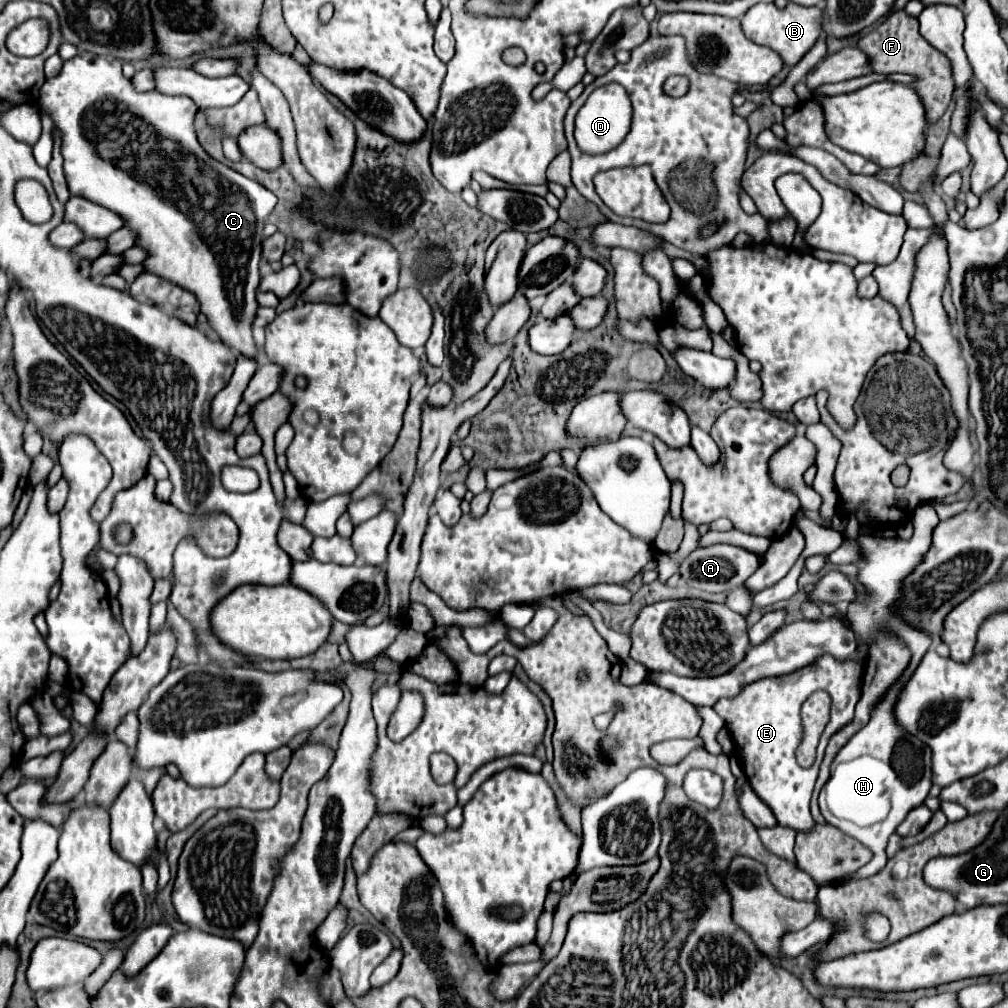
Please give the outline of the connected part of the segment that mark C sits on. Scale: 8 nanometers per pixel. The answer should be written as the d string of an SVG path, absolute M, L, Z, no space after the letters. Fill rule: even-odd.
M79 53L77 57L73 57L71 61L65 61L61 73L57 77L51 77L43 83L41 91L39 91L39 99L37 99L39 107L45 107L49 111L49 115L53 117L59 133L61 133L61 155L65 159L63 167L65 167L65 179L69 185L69 191L73 195L85 197L89 201L97 201L103 207L109 207L113 211L117 211L117 215L121 215L125 221L129 221L127 225L139 235L139 243L141 247L145 247L149 251L149 257L145 259L145 269L149 273L161 275L163 279L169 279L173 283L177 283L179 287L191 291L199 303L201 303L201 313L207 315L211 329L215 331L215 335L229 345L231 349L251 357L251 359L259 359L259 353L255 349L255 341L251 335L251 323L257 311L257 301L255 301L255 293L257 293L257 285L259 285L259 261L261 261L261 233L263 233L263 225L265 225L265 217L271 215L271 211L277 205L277 197L265 189L263 185L259 185L253 179L247 179L245 175L233 171L231 167L215 161L211 155L207 155L207 151L199 145L197 141L197 133L195 133L195 113L197 107L191 99L187 97L171 97L171 95L163 95L159 91L149 91L149 93L139 93L133 89L131 81L123 77L121 73L121 61L117 59L105 59L93 53Z

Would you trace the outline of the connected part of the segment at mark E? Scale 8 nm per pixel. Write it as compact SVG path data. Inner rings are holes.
M821 655L821 659L815 659L815 663L811 663L809 667L803 667L803 669L791 673L791 675L771 677L771 679L761 679L761 681L755 681L755 683L751 683L751 685L745 685L743 691L741 691L741 695L737 695L737 697L733 697L733 699L721 699L721 701L713 707L713 709L715 709L715 711L725 719L725 727L731 731L731 735L733 735L733 739L735 739L735 743L737 743L735 753L737 753L737 757L743 761L743 771L745 771L745 775L747 775L747 779L749 779L749 785L753 787L753 791L757 791L757 795L761 795L761 801L763 801L765 805L769 805L769 809L773 811L773 815L777 815L777 825L781 825L781 827L789 827L789 829L793 829L795 833L809 833L809 831L815 827L815 819L811 817L811 811L809 811L809 801L811 801L813 785L815 785L815 779L817 779L817 773L819 773L817 765L821 763L821 753L823 753L823 749L827 747L829 737L835 735L835 731L839 731L841 727L845 727L845 723L851 723L851 719L853 719L853 711L855 711L855 705L857 705L857 701L859 701L859 697L861 697L861 679L863 679L863 665L861 665L861 663L857 663L857 661L853 661L853 659L839 661L839 659L833 659L831 655ZM817 689L827 691L827 693L831 695L831 699L833 699L833 705L831 705L831 721L829 721L829 725L827 725L827 729L825 729L825 733L823 733L823 737L821 737L821 745L819 745L819 751L821 751L821 753L819 753L819 757L817 757L817 761L815 761L815 767L811 767L811 769L801 769L799 763L797 763L797 759L795 759L795 751L797 751L797 747L799 747L799 743L801 743L801 739L803 739L801 705L805 703L805 697L809 697L809 695L811 695L813 691L817 691Z

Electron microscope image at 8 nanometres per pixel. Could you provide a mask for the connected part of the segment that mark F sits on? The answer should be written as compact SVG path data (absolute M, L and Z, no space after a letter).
M895 11L875 31L871 31L867 37L863 37L859 41L859 47L869 55L871 67L873 67L875 73L885 73L885 75L889 75L889 73L909 73L909 75L919 77L919 81L913 83L913 87L917 89L917 93L919 93L919 97L921 97L921 101L927 109L927 121L929 123L937 121L945 113L947 105L951 103L953 91L955 91L951 63L941 51L931 47L921 37L919 23L917 23L915 17L907 15L905 11Z

